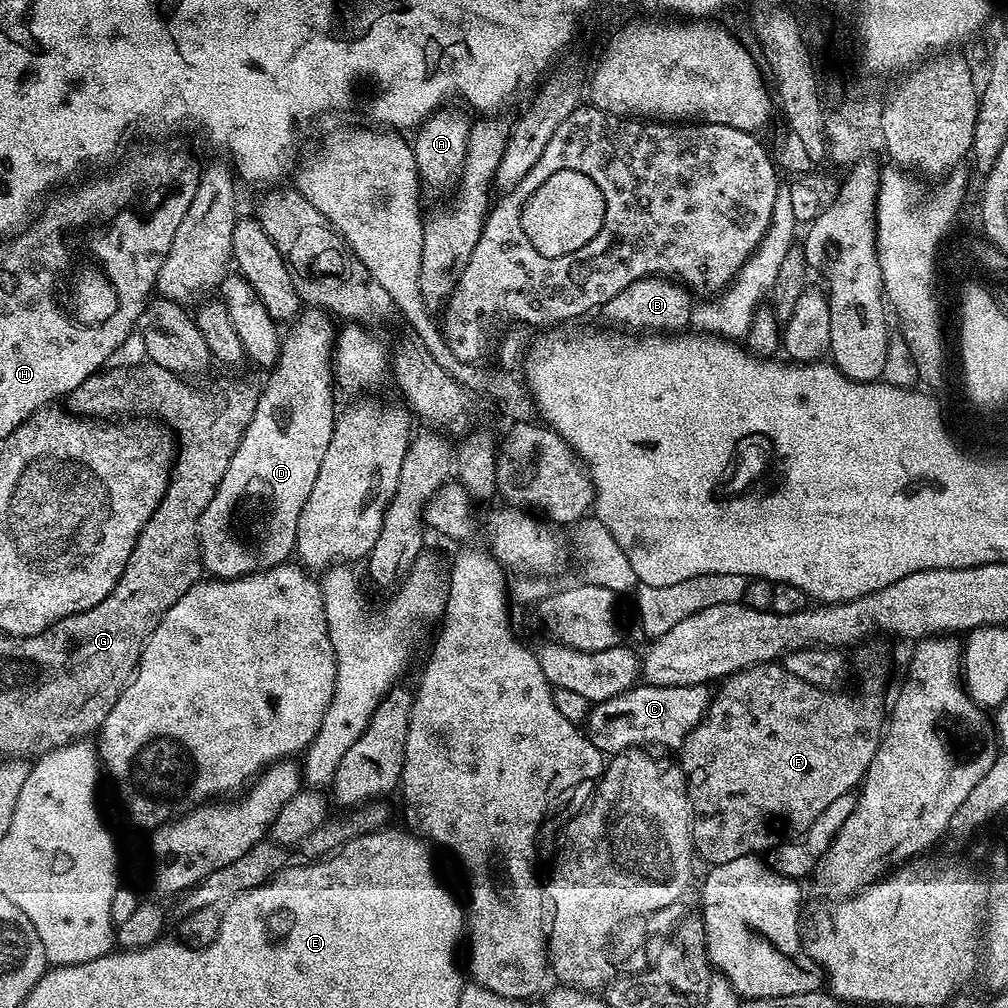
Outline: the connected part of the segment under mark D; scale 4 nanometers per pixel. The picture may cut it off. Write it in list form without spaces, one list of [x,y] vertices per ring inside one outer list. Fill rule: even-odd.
[[[304,310],[297,315],[292,328],[287,333],[283,333],[279,356],[276,359],[275,368],[271,369],[268,385],[256,396],[256,409],[254,418],[250,426],[246,426],[246,434],[242,434],[242,442],[238,442],[238,450],[234,450],[234,458],[230,458],[230,466],[226,466],[226,474],[222,474],[222,482],[210,498],[210,506],[200,516],[200,526],[198,535],[200,538],[200,562],[203,571],[209,577],[218,580],[236,580],[240,576],[253,576],[256,572],[265,572],[268,568],[273,568],[285,563],[293,555],[296,546],[296,531],[298,530],[298,514],[302,514],[302,506],[306,506],[306,497],[318,478],[318,469],[322,467],[322,457],[326,455],[326,446],[330,446],[330,434],[336,425],[337,409],[332,409],[332,392],[334,393],[334,377],[332,374],[332,354],[334,351],[334,327],[327,315],[320,310]]]

